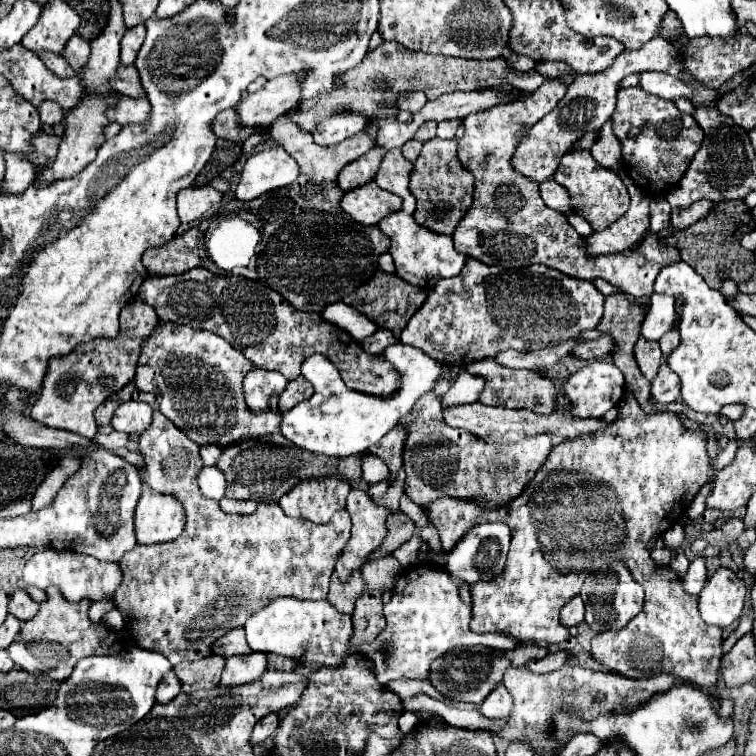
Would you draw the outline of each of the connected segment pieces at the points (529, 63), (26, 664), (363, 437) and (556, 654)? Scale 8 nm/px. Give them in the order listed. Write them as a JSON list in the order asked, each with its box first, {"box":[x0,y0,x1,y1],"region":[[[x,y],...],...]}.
[{"box":[505,54,535,72],"region":[[[509,54],[507,58],[505,58],[507,62],[509,62],[509,66],[513,68],[513,70],[517,70],[517,72],[531,72],[531,70],[535,70],[535,62],[533,62],[533,58],[529,58],[529,56],[523,56],[523,54]]]},{"box":[7,586,125,680],"region":[[[49,586],[45,592],[47,600],[39,604],[37,616],[21,624],[17,642],[7,648],[15,666],[31,674],[49,674],[53,680],[67,680],[77,660],[85,656],[117,654],[125,648],[125,640],[115,628],[109,628],[105,622],[89,620],[91,602],[65,602],[65,598],[61,598],[61,590],[53,586]]]},{"box":[281,342,442,456],"region":[[[401,342],[389,346],[383,356],[397,368],[401,377],[399,391],[389,398],[373,398],[353,392],[343,384],[339,370],[327,357],[314,354],[307,358],[301,365],[301,374],[313,384],[315,394],[283,414],[281,434],[295,446],[321,456],[361,454],[375,446],[403,416],[411,412],[423,394],[436,386],[442,368],[442,364],[429,358],[423,350]]]},{"box":[525,650,567,674],"region":[[[553,650],[547,656],[543,656],[541,660],[529,660],[525,664],[525,668],[531,670],[531,672],[535,672],[535,674],[547,674],[547,672],[553,672],[553,670],[561,668],[565,664],[565,658],[567,658],[565,652]]]}]

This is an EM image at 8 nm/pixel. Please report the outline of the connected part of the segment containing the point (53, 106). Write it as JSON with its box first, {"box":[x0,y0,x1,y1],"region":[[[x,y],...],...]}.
{"box":[39,100,63,126],"region":[[[47,100],[47,102],[43,102],[43,104],[39,106],[39,116],[41,116],[41,120],[43,120],[45,124],[55,126],[55,124],[61,122],[61,118],[63,118],[63,110],[61,110],[61,106],[59,106],[57,102]]]}

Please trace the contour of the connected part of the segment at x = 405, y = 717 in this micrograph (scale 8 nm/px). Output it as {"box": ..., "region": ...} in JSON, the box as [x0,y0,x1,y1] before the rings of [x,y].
{"box":[398,711,418,734],"region":[[[405,711],[399,717],[398,727],[402,734],[408,734],[418,724],[418,719],[413,715],[413,712]]]}

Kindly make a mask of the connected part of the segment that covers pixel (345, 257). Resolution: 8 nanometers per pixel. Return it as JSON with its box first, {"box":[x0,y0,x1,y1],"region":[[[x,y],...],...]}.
{"box":[221,116,389,312],"region":[[[281,116],[275,126],[273,126],[273,138],[277,142],[283,144],[283,148],[297,160],[297,164],[301,166],[301,174],[299,178],[285,186],[279,188],[275,192],[263,194],[251,202],[241,202],[237,198],[231,198],[229,202],[223,204],[221,214],[223,216],[239,216],[247,222],[251,222],[251,226],[259,232],[261,240],[257,242],[257,250],[255,250],[255,260],[249,262],[249,266],[243,270],[243,276],[249,280],[257,280],[273,290],[277,290],[295,310],[305,310],[305,312],[321,312],[325,306],[343,300],[345,296],[349,296],[351,292],[355,292],[355,288],[363,286],[379,268],[377,260],[381,256],[381,252],[389,250],[389,238],[383,234],[377,226],[363,226],[355,220],[351,220],[349,214],[345,214],[339,206],[341,202],[341,194],[343,190],[337,186],[337,176],[339,172],[351,164],[353,160],[357,160],[359,156],[363,156],[369,146],[373,146],[373,140],[367,136],[365,130],[361,130],[359,134],[355,134],[353,138],[335,144],[335,146],[319,146],[315,144],[313,136],[309,132],[299,130],[293,122],[289,122],[285,116]]]}

